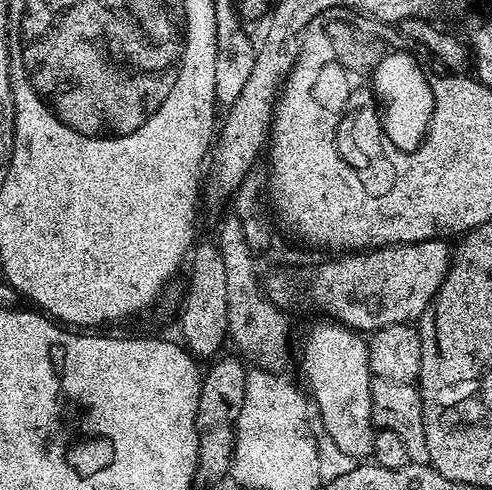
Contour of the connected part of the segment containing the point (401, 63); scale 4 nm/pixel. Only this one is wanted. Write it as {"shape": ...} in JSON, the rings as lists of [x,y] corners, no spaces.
{"shape":[[[402,50],[386,53],[375,63],[372,80],[373,92],[381,104],[381,129],[385,139],[398,149],[399,153],[415,152],[423,143],[432,120],[435,104],[435,89],[427,80],[417,60]]]}

